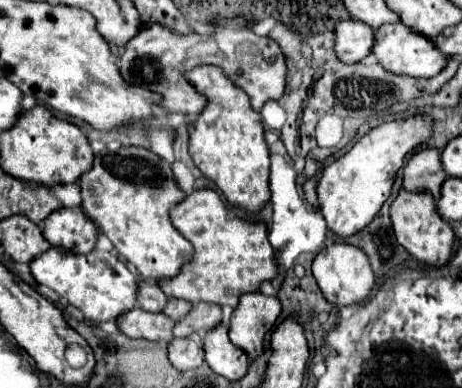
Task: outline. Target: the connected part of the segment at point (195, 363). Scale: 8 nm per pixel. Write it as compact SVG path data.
M189 335L183 339L169 341L169 361L179 371L189 371L199 367L199 355L203 355L201 335Z

